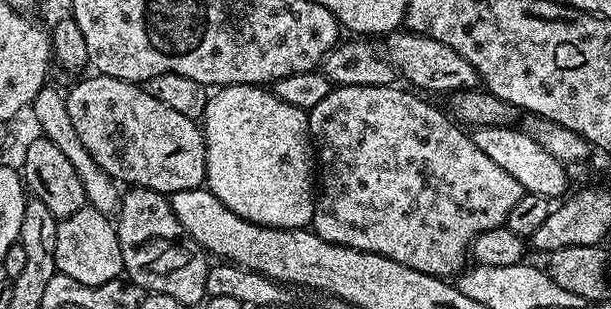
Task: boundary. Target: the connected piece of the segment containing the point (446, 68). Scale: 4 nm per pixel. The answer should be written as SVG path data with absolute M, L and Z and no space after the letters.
M395 31L385 34L386 49L384 55L394 67L394 72L399 78L402 77L415 90L430 93L446 93L453 95L462 92L464 89L477 89L480 85L480 78L476 67L464 59L464 55L456 55L448 43L440 43L431 37L425 37L419 33L409 31Z

